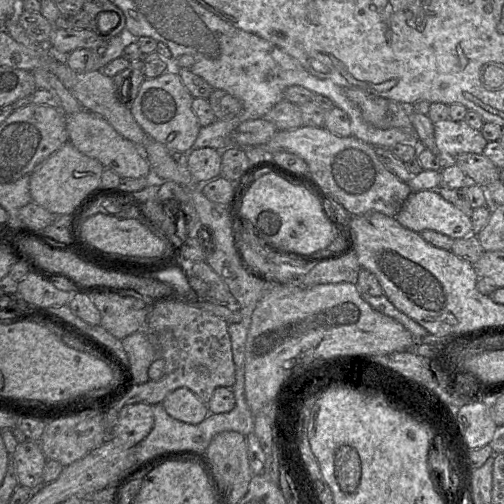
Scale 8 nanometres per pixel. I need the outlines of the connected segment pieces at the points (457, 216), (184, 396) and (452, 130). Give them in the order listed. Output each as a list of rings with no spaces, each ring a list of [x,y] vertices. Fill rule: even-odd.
[[[438,190],[412,192],[396,219],[402,226],[417,233],[434,230],[453,239],[472,234],[470,215],[444,199]]]
[[[186,387],[168,394],[162,405],[171,417],[190,424],[201,423],[210,413],[207,404]]]
[[[447,119],[433,123],[433,126],[437,153],[445,159],[454,159],[462,153],[481,154],[488,143],[479,130],[464,120]]]

